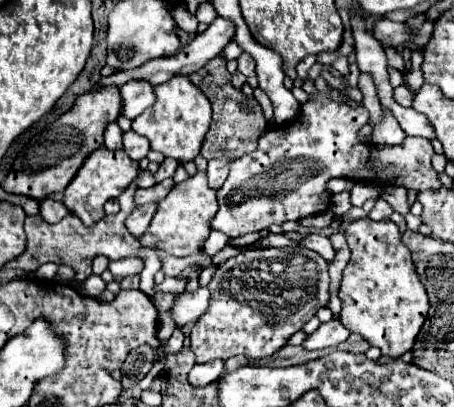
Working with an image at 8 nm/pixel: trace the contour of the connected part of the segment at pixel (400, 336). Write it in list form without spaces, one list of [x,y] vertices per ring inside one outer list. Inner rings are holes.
[[[358,219],[346,227],[346,241],[352,249],[352,259],[344,269],[344,279],[340,287],[340,301],[342,301],[342,311],[340,311],[340,321],[344,323],[346,329],[352,333],[362,335],[372,347],[378,347],[382,355],[398,359],[406,351],[412,351],[414,341],[418,331],[422,329],[422,323],[428,315],[428,295],[416,275],[410,251],[402,243],[402,235],[398,227],[392,221],[372,221],[372,219]]]

